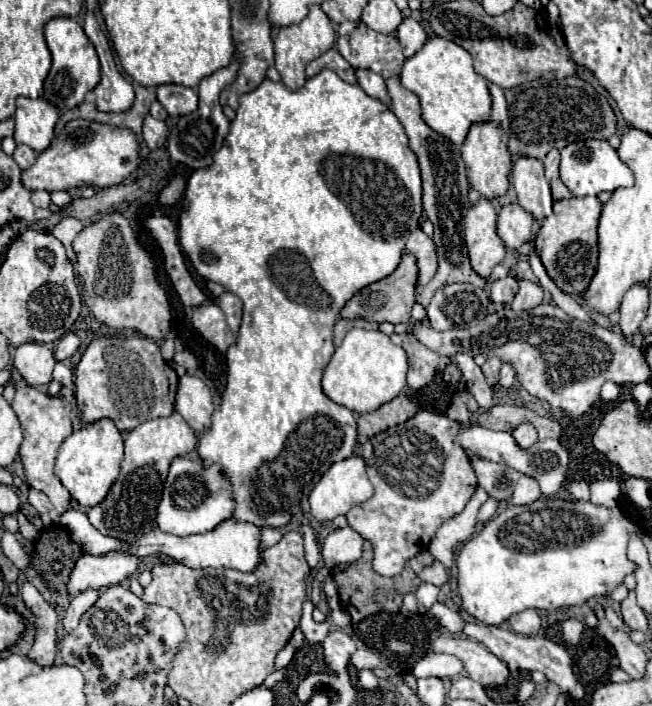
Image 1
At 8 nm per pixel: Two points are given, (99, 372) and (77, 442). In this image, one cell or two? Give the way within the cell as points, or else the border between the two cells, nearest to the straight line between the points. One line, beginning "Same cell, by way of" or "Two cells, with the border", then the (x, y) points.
Two cells, with the border (84, 423), (95, 423), (100, 419), (108, 418), (112, 419), (112, 421), (116, 424), (116, 427), (122, 433), (124, 433)

